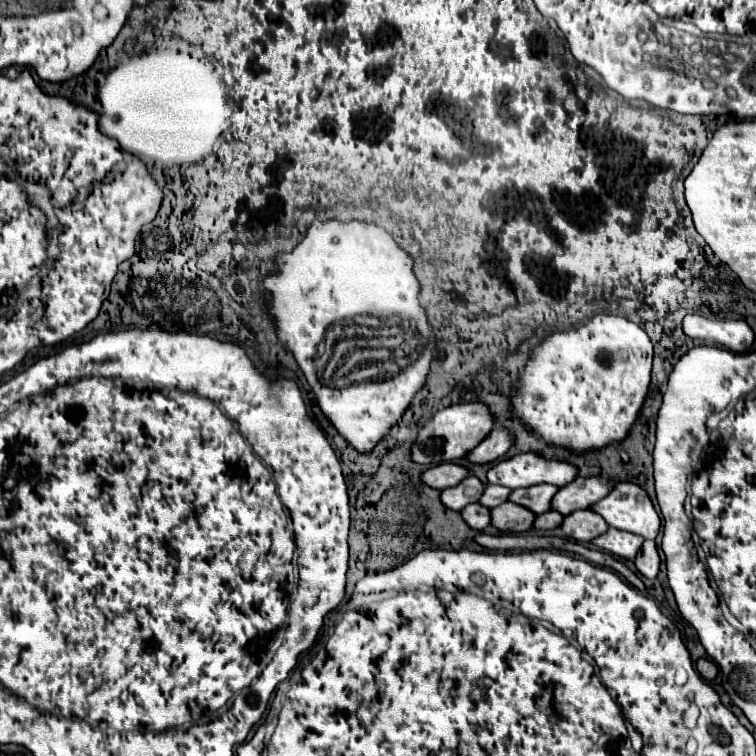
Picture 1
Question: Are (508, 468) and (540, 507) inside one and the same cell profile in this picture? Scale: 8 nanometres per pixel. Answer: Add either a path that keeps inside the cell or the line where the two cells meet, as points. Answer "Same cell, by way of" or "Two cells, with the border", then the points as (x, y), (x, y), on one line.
Two cells, with the border (512, 490), (518, 488), (533, 487), (533, 485), (540, 485), (543, 483), (558, 485), (560, 488)

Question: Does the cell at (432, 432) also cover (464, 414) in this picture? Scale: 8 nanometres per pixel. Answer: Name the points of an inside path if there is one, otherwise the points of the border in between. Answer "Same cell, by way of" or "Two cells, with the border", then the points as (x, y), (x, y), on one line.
Same cell, by way of (451, 429)

